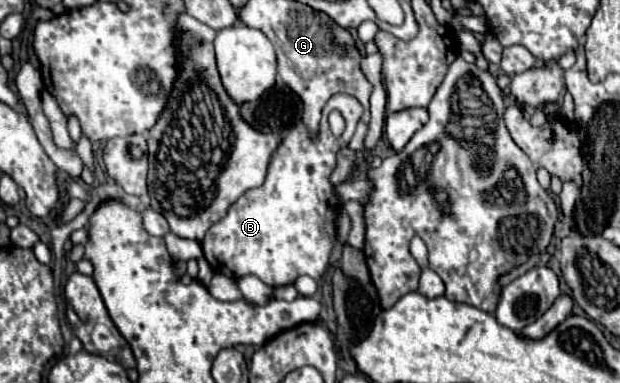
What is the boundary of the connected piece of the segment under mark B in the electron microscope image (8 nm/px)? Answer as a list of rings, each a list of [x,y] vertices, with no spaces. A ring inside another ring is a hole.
[[[337,93],[323,107],[323,117],[321,117],[317,135],[311,135],[303,123],[297,123],[295,127],[289,129],[289,133],[281,139],[279,147],[275,149],[275,153],[271,157],[265,183],[261,187],[251,189],[245,195],[241,195],[229,207],[227,215],[223,219],[219,219],[205,233],[205,237],[201,241],[201,249],[203,249],[203,257],[213,267],[213,271],[217,271],[225,277],[231,277],[231,279],[255,275],[269,287],[293,285],[299,275],[309,275],[315,281],[319,281],[323,277],[323,273],[329,265],[329,257],[333,253],[333,245],[337,241],[335,221],[337,221],[339,209],[341,209],[341,201],[335,195],[335,189],[333,189],[333,183],[329,181],[329,177],[331,177],[331,171],[335,169],[337,151],[349,143],[361,115],[363,115],[363,105],[353,95]],[[333,109],[337,109],[347,123],[341,139],[333,137],[329,123],[327,123],[327,117]]]

